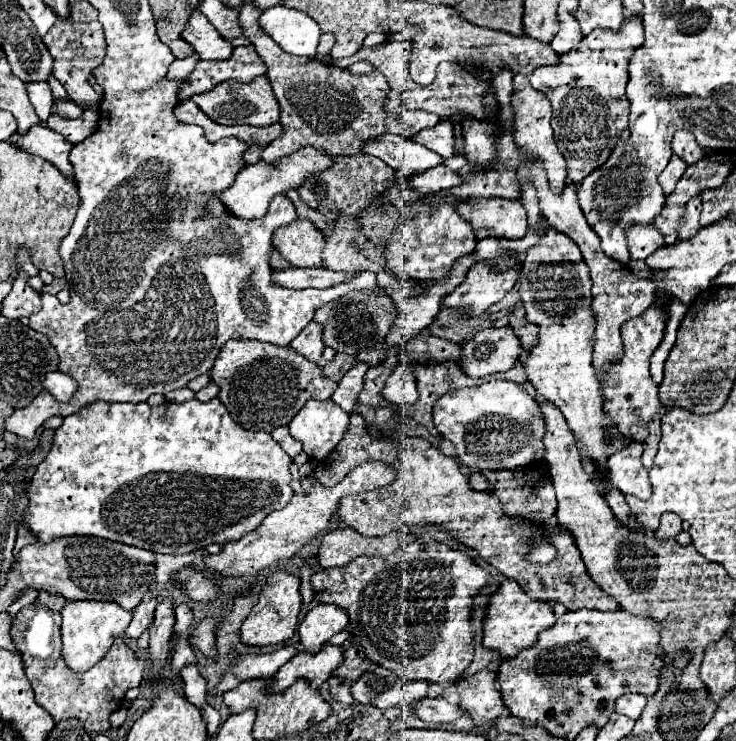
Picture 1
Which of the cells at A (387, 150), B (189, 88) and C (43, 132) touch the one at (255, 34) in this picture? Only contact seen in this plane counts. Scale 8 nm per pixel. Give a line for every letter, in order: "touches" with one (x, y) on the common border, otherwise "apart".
A: touches (376, 137)
B: touches (259, 57)
C: apart

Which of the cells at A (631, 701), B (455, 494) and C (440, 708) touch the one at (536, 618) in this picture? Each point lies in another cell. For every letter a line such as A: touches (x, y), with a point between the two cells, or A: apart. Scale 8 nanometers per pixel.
A: apart
B: touches (526, 591)
C: apart

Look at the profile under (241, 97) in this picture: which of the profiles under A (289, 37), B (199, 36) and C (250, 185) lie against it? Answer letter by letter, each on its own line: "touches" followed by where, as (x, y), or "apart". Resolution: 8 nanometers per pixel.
A: apart
B: apart
C: apart

